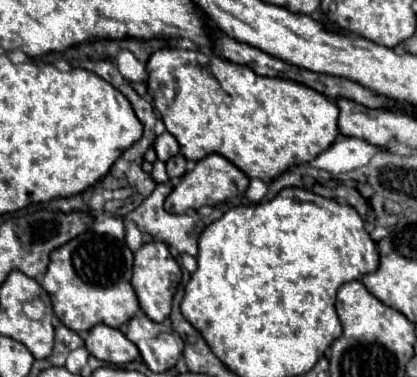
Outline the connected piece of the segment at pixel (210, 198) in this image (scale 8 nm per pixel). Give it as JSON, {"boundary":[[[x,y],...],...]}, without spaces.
{"boundary":[[[209,154],[195,164],[191,172],[187,172],[181,182],[167,196],[165,210],[171,214],[185,214],[187,210],[197,210],[201,206],[215,206],[219,202],[227,202],[233,196],[243,196],[249,186],[249,176],[241,172],[235,164],[231,164],[221,154]]]}

